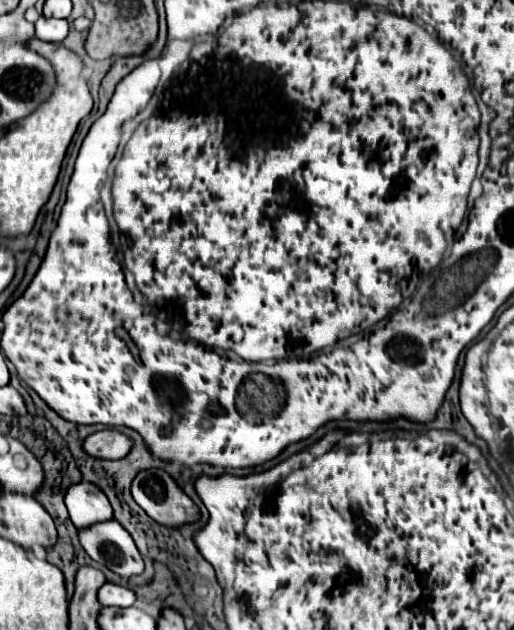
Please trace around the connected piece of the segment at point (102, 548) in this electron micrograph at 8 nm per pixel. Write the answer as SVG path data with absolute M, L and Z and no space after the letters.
M115 519L79 531L79 541L93 561L105 565L123 579L145 571L137 545Z

